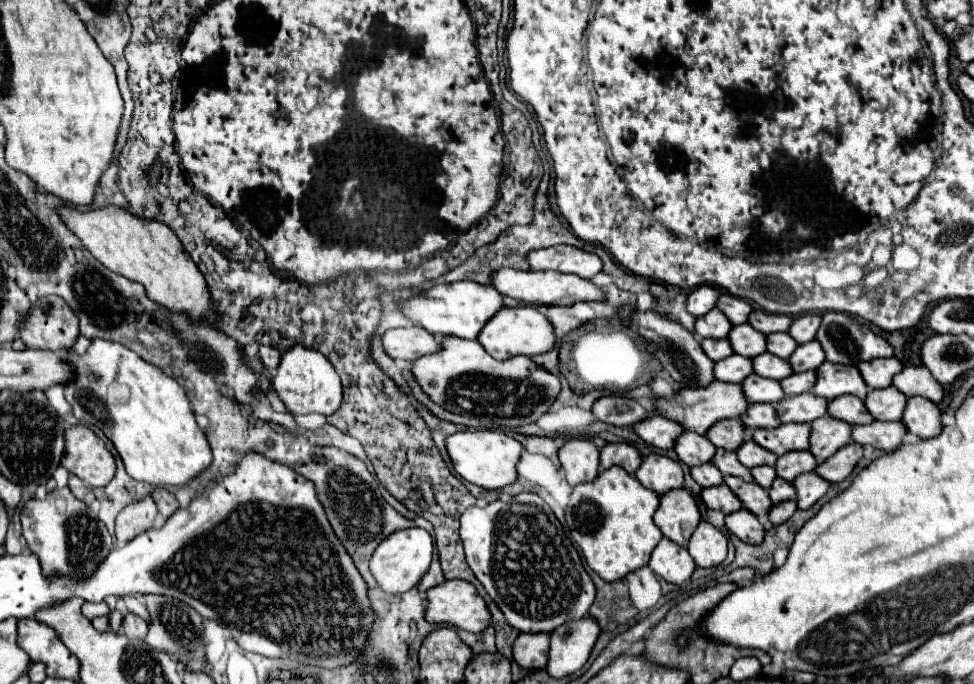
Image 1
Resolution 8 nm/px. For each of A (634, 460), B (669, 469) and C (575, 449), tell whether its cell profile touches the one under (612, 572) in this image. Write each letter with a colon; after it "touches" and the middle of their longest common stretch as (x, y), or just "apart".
A: touches (620, 467)
B: touches (646, 487)
C: touches (587, 481)

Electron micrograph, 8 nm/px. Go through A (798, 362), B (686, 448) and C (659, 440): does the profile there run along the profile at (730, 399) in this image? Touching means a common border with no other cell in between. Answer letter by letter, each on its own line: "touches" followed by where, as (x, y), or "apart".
A: apart
B: touches (694, 431)
C: touches (670, 419)

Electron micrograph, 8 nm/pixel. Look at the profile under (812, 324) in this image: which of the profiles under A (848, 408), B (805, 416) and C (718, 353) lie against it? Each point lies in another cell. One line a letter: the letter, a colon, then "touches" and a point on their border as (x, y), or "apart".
A: apart
B: apart
C: apart

